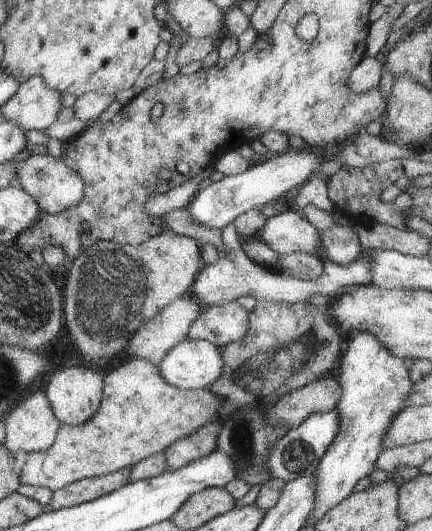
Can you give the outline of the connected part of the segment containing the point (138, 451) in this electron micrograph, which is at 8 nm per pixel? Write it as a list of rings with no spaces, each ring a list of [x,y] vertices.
[[[131,358],[122,363],[117,369],[103,376],[103,382],[102,401],[94,417],[77,426],[61,424],[54,443],[48,449],[29,453],[19,473],[22,485],[37,485],[57,490],[82,478],[130,468],[155,453],[164,452],[171,443],[194,433],[205,423],[224,418],[220,413],[224,405],[221,397],[204,388],[185,390],[170,385],[163,380],[157,364],[144,358]]]

